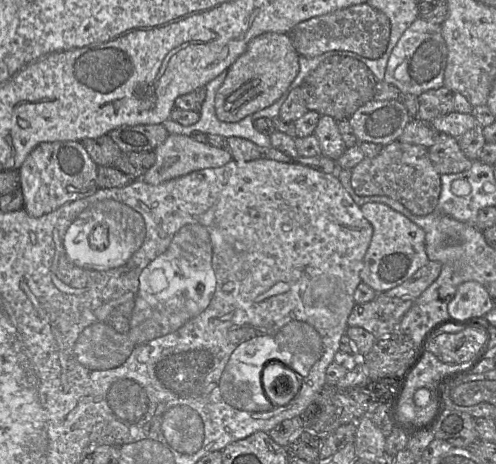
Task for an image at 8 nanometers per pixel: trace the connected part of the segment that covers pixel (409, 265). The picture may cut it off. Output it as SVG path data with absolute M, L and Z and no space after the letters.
M369 202L360 208L373 228L372 239L364 256L360 278L377 293L383 293L402 284L428 263L429 259L425 251L425 233L417 224L386 204Z

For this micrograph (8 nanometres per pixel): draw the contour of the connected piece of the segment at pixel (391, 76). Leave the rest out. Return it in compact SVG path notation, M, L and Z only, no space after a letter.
M417 18L402 34L387 63L384 81L396 86L401 94L419 96L428 90L444 87L448 49L441 25Z

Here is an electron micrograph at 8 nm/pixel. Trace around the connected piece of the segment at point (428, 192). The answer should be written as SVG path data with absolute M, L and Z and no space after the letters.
M398 140L384 146L376 157L365 157L354 166L351 169L351 186L359 196L384 195L396 200L417 216L432 213L441 193L440 174L431 162L428 148Z

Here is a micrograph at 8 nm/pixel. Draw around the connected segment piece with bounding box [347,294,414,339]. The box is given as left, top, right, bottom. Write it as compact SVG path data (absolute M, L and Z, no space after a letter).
M377 294L370 302L355 304L347 320L348 327L361 327L376 339L391 335L414 300Z

